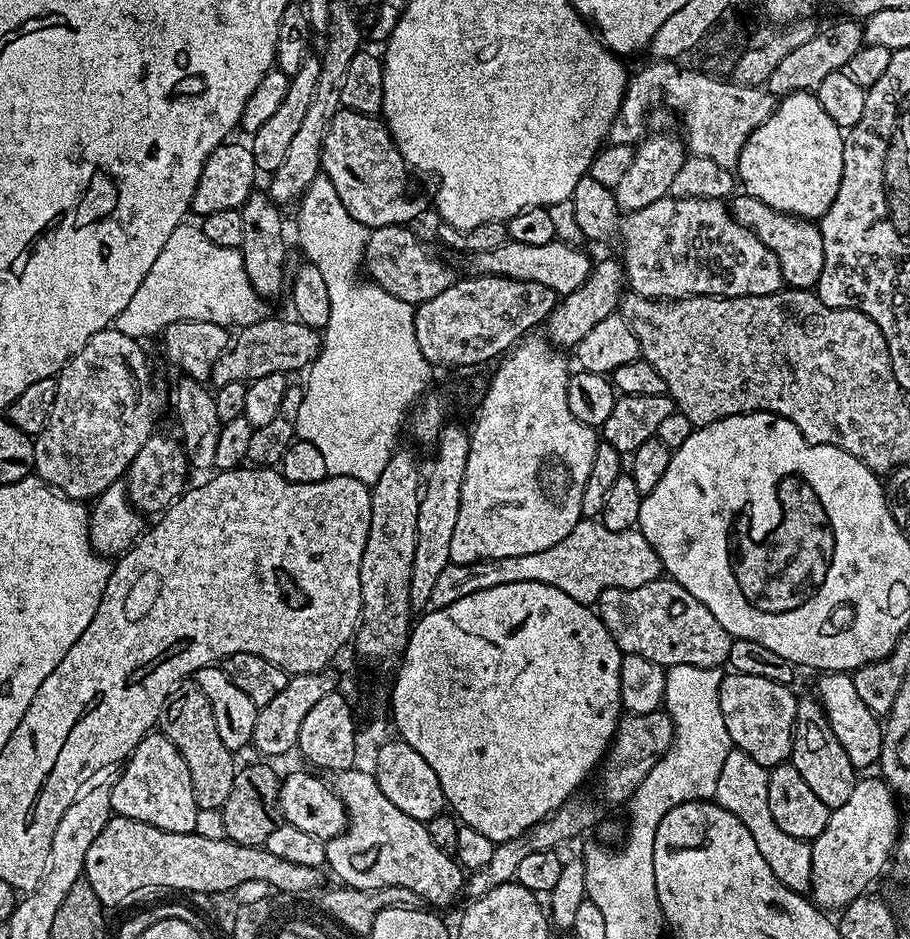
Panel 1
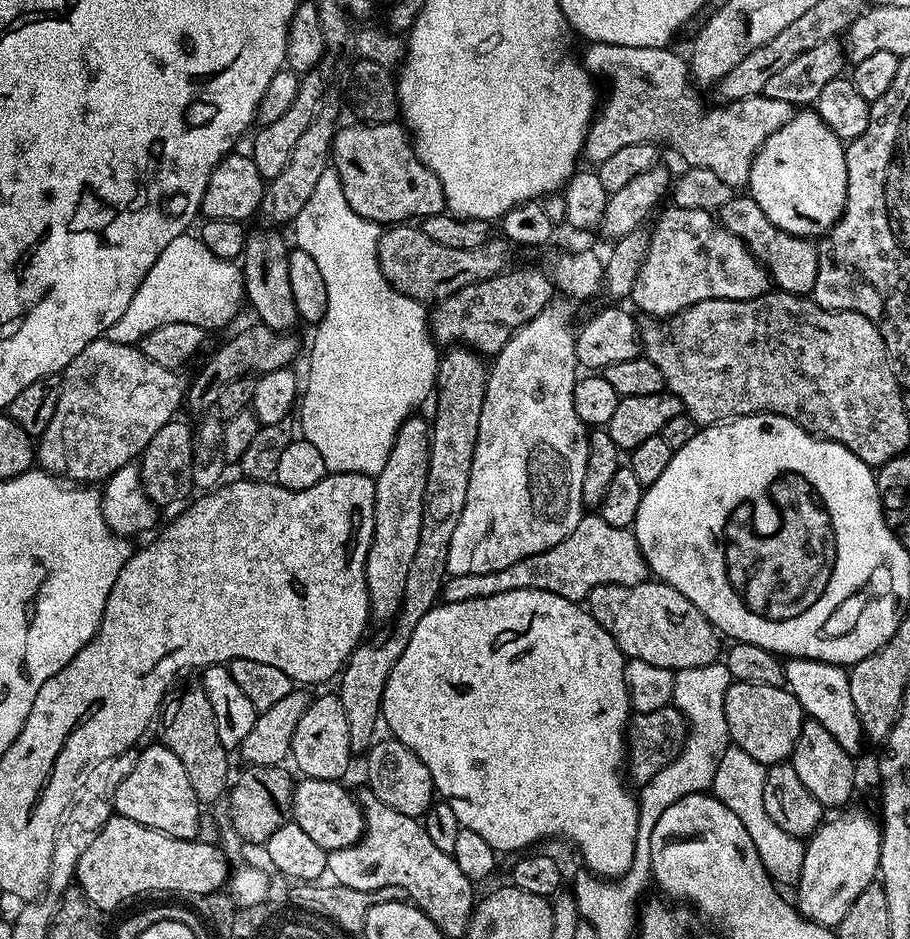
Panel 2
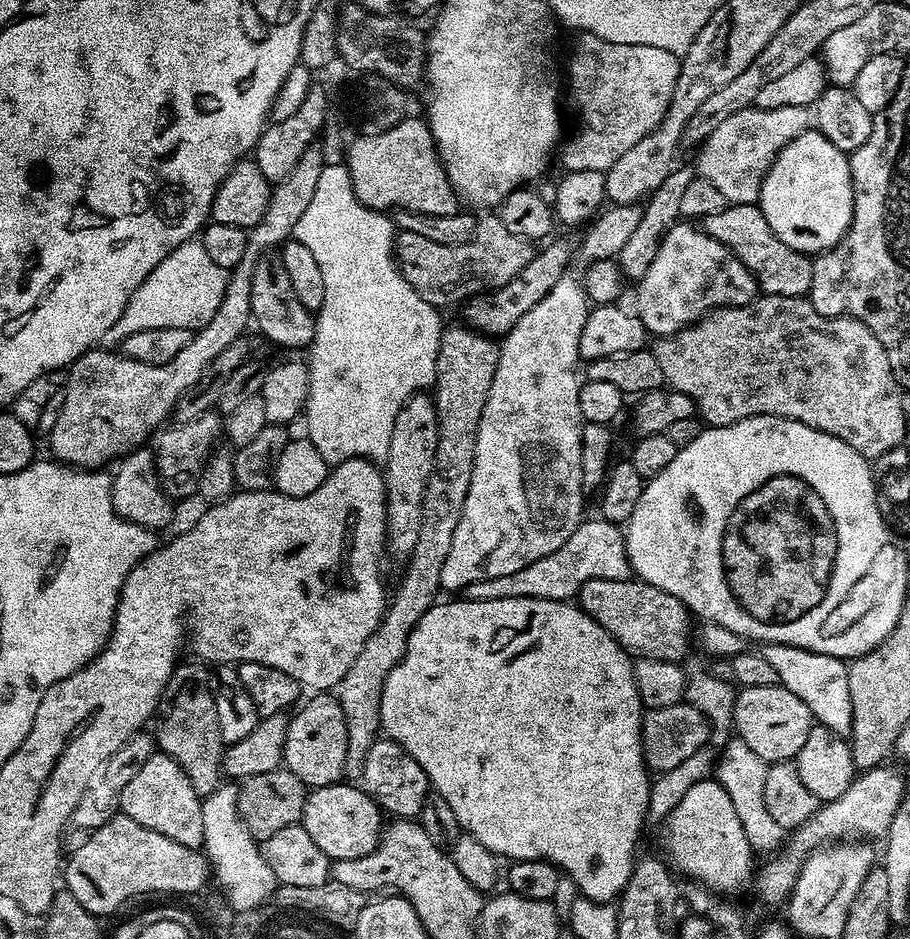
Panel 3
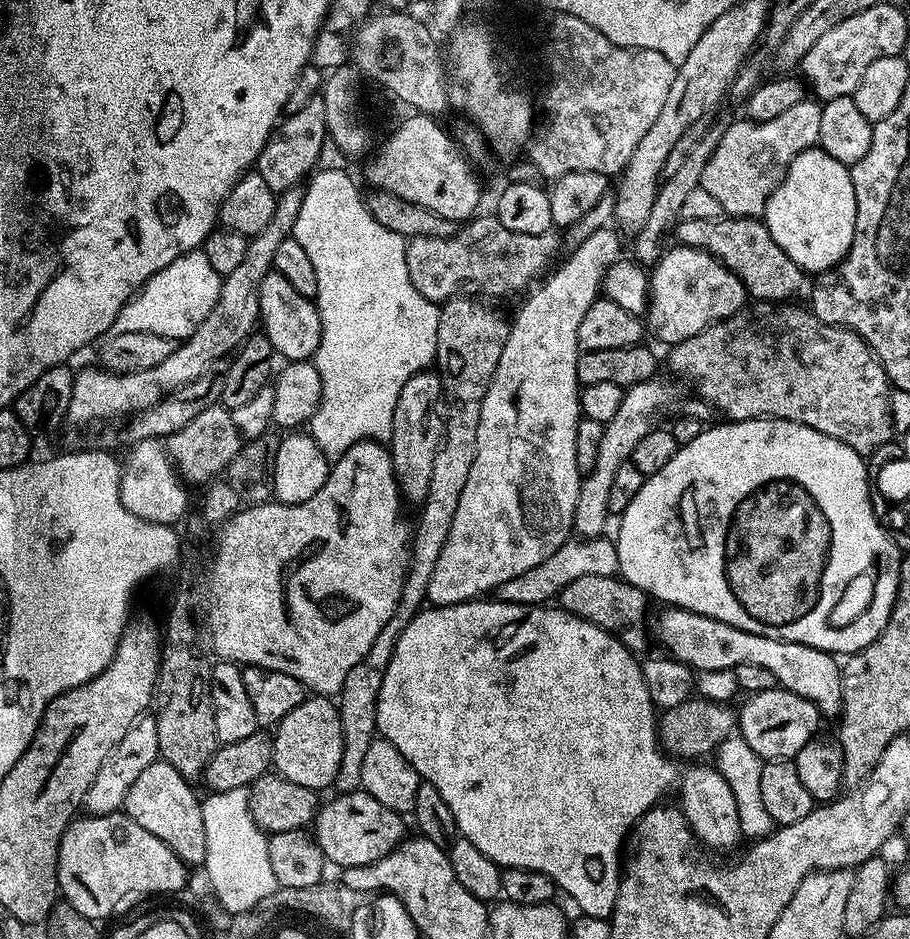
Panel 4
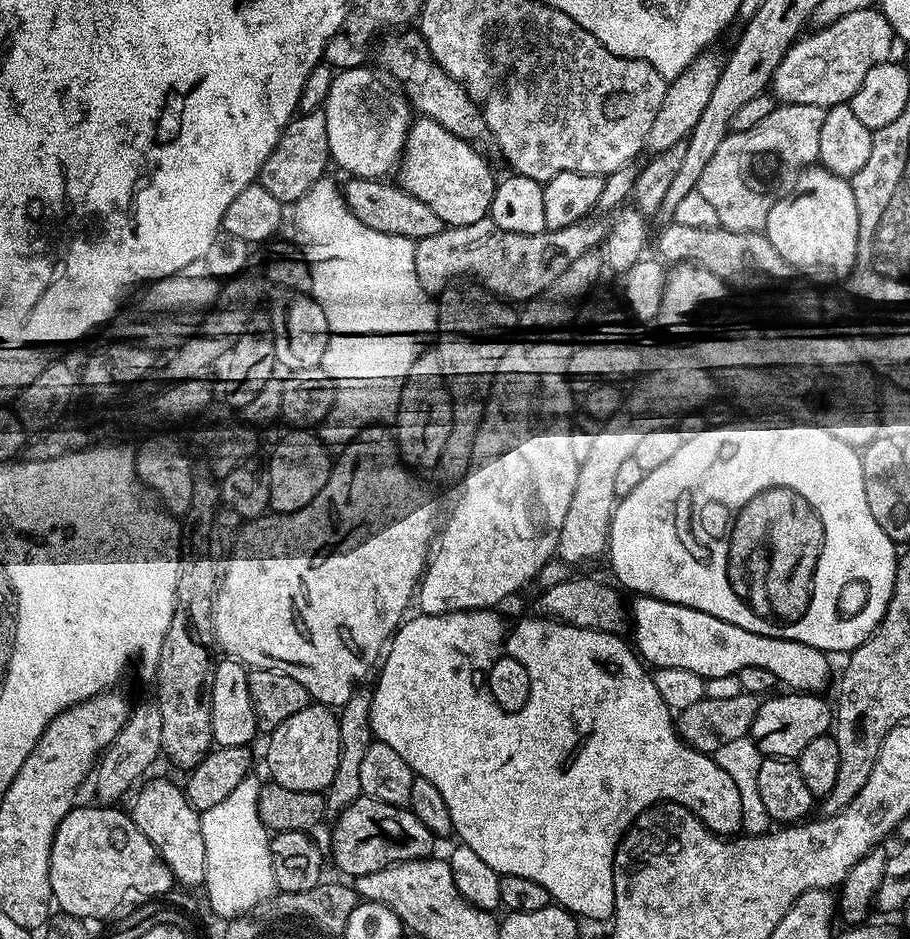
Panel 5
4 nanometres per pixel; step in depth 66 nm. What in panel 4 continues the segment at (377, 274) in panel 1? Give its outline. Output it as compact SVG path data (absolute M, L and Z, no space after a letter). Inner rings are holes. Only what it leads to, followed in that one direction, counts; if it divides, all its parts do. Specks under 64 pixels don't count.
M480 214L463 225L453 237L446 239L411 237L407 241L406 266L414 288L428 301L437 304L443 304L456 295L474 296L480 294L476 292L482 290L486 290L490 296L502 296L524 287L547 268L560 246L556 235L558 234L553 231L538 235L517 234L507 230L506 226L496 220L495 215Z

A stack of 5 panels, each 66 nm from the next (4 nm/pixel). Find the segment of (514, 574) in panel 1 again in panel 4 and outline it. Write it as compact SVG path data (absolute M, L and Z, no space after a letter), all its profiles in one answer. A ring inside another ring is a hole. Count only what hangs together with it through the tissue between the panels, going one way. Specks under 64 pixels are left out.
M569 538L550 558L538 562L534 570L526 570L526 574L518 574L518 578L510 578L498 589L499 599L506 604L542 604L555 601L561 590L570 586L574 578L582 578L586 574L602 574L616 576L619 573L618 550L615 543L608 538Z

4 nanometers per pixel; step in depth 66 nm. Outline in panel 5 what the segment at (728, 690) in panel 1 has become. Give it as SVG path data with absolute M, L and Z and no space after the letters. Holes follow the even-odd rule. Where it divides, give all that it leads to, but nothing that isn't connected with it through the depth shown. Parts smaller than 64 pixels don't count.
M789 691L788 696L772 694L761 703L758 714L752 723L750 738L758 746L760 755L767 758L777 756L783 760L791 760L806 750L806 745L814 742L814 738L829 735L834 724L834 708L820 694L810 692Z

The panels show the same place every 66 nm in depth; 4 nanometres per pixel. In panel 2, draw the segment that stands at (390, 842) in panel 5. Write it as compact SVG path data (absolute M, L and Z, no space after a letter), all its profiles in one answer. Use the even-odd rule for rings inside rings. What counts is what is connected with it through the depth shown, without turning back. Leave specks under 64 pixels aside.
M309 776L297 779L292 790L291 819L318 846L322 846L327 853L342 850L346 846L354 846L360 841L364 833L364 809L355 795L344 789L345 785L338 780L323 780Z

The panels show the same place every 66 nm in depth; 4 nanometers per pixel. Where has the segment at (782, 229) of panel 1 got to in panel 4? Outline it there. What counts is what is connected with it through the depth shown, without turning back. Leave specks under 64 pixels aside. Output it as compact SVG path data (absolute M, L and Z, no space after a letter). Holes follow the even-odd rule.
M738 216L707 220L680 220L674 229L680 244L700 248L723 262L743 282L749 297L756 302L788 302L804 284L806 273L774 242L767 223L760 218Z

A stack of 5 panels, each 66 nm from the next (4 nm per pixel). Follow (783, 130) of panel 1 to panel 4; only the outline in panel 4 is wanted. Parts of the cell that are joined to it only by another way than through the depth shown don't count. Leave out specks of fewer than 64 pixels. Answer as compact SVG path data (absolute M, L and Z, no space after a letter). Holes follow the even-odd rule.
M807 148L786 170L782 182L770 194L763 219L770 234L799 268L808 274L832 269L850 250L856 225L856 199L850 168L830 158L823 148Z

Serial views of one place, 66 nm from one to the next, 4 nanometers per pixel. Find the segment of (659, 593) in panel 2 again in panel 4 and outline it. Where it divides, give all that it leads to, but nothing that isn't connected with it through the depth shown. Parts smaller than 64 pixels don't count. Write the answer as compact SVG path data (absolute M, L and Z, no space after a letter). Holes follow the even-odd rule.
M602 574L574 578L574 582L561 590L558 597L559 607L564 611L612 633L634 654L640 654L644 648L644 603L646 597L642 590L627 584L623 578Z

